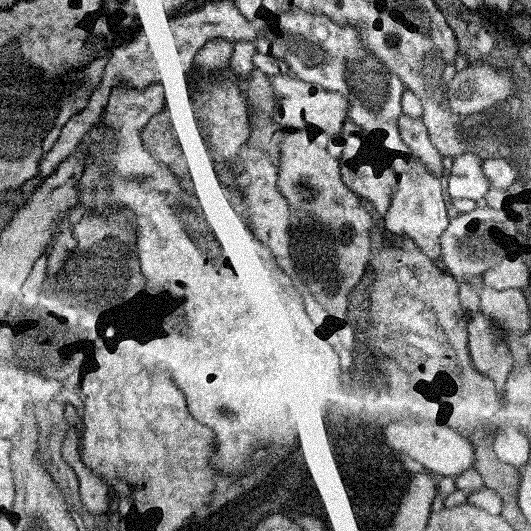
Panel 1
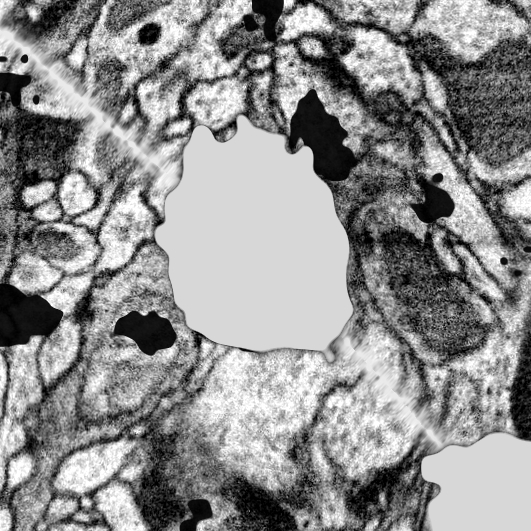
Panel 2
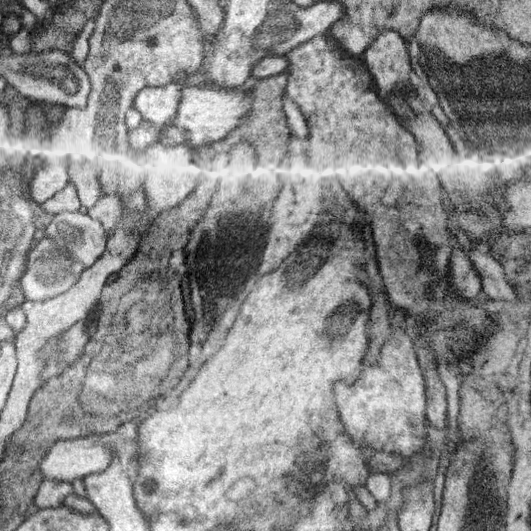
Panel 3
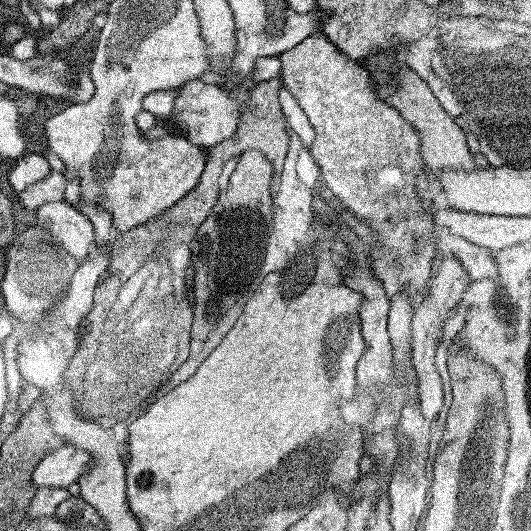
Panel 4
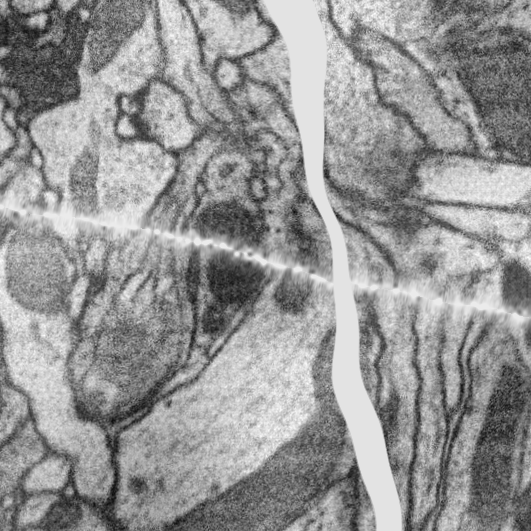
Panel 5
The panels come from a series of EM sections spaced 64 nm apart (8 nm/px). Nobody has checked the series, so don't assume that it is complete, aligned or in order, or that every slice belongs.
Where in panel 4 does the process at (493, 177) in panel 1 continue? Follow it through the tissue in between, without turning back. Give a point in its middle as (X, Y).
(30, 169)

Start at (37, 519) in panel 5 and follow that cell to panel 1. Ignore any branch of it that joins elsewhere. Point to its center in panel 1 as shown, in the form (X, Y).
(467, 481)

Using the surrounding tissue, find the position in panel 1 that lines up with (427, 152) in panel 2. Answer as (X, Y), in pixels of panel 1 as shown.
(85, 156)

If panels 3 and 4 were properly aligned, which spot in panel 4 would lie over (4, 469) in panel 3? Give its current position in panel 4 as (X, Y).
(3, 476)

